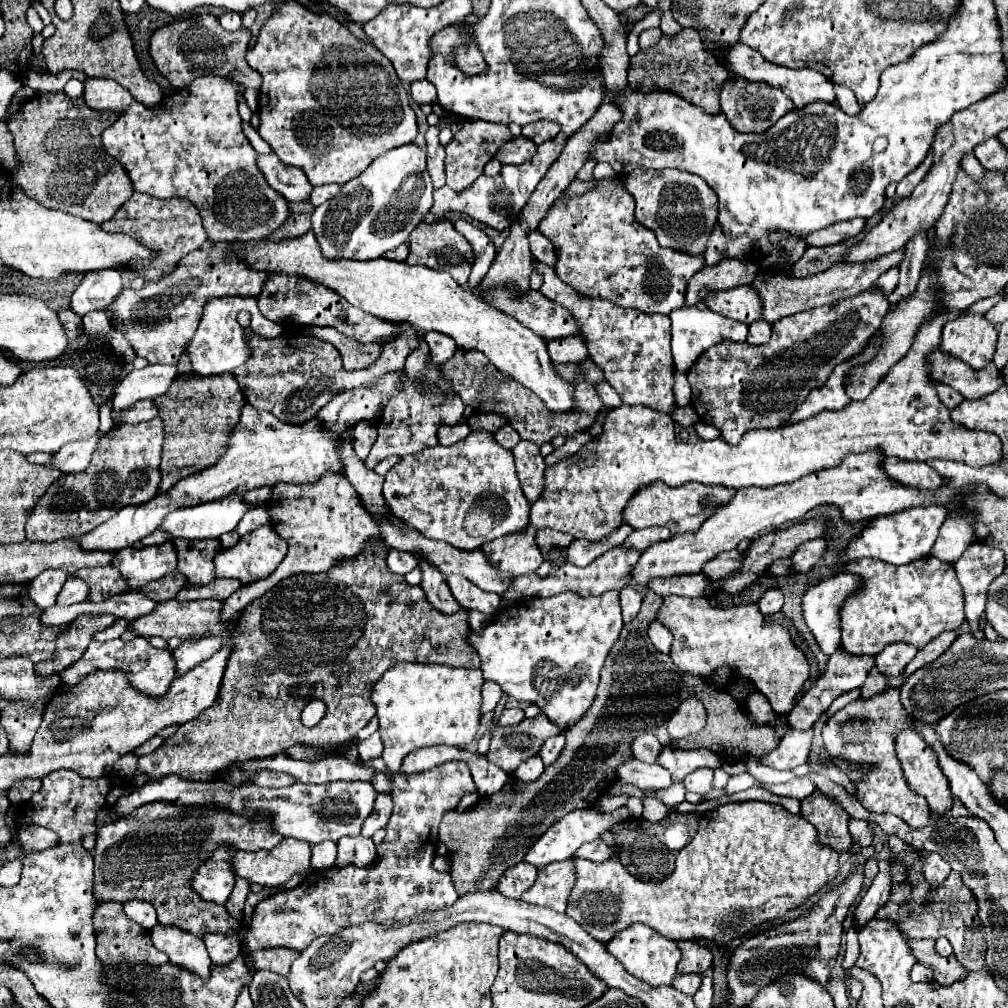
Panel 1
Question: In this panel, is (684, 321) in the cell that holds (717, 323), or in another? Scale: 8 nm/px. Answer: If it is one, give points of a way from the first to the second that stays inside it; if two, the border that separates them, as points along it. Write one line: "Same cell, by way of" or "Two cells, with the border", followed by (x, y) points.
Same cell, by way of (701, 323)

